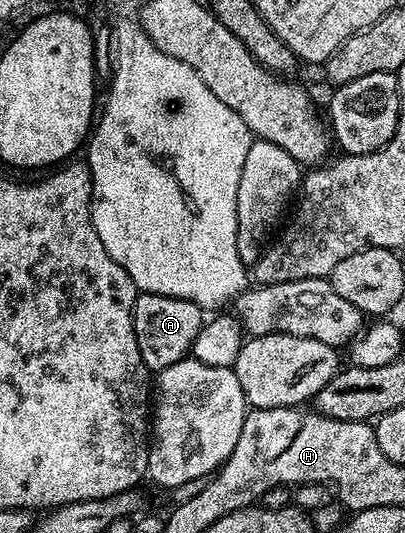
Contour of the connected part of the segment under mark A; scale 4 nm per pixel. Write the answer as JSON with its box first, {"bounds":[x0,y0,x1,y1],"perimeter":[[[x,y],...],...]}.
{"bounds":[134,294,203,373],"perimeter":[[[138,294],[134,302],[134,332],[144,366],[150,372],[157,373],[168,369],[168,365],[176,365],[176,361],[187,358],[193,352],[196,333],[200,333],[203,322],[203,308],[192,301],[167,295]]]}

